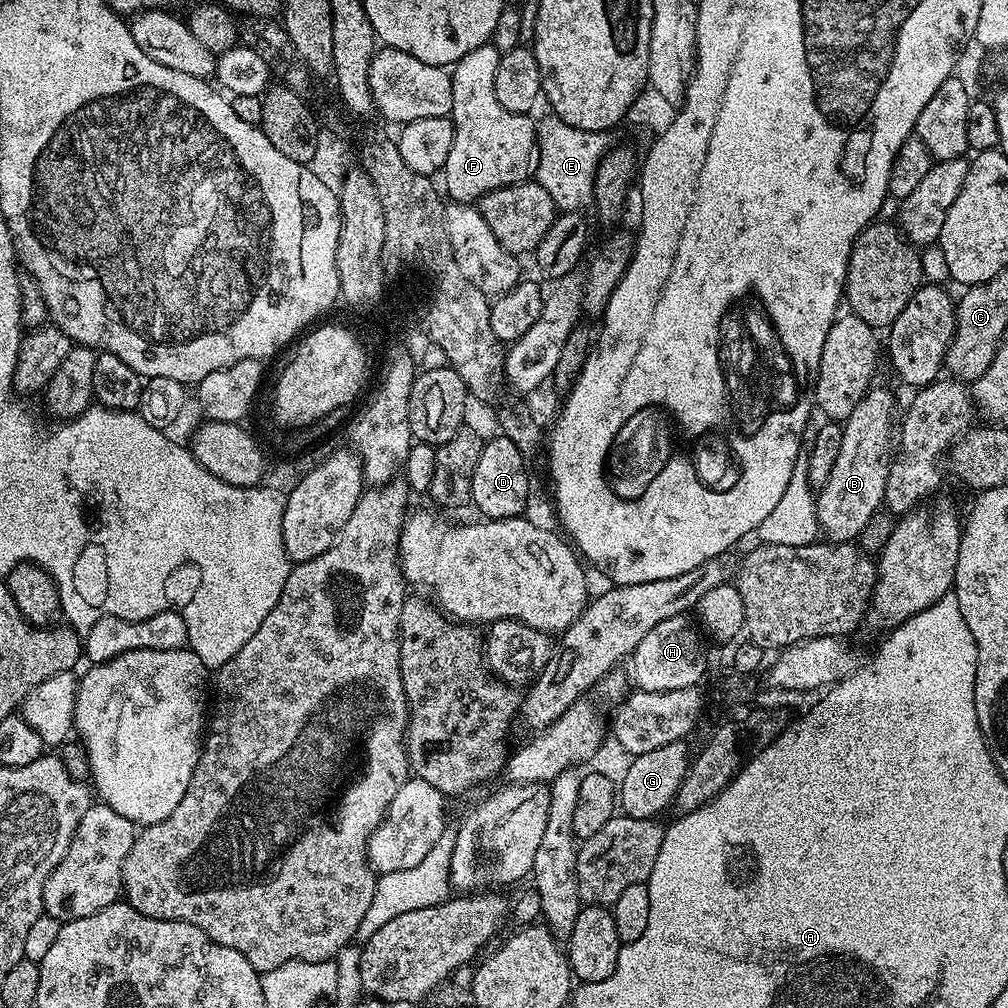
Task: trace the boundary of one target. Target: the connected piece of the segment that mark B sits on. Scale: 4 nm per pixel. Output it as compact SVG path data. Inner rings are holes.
M879 386L869 388L862 402L858 402L847 420L843 421L842 427L844 433L838 459L830 469L826 486L822 486L815 497L816 521L820 523L820 532L837 544L846 544L860 537L870 518L881 511L884 503L890 464L888 447L894 444L891 394Z

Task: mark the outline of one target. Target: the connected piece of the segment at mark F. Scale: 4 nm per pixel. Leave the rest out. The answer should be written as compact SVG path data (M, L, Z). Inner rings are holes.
M495 43L483 44L478 46L478 50L470 50L470 54L458 61L450 72L450 119L456 133L442 169L442 188L447 199L458 204L479 202L487 192L523 184L536 174L540 153L536 141L536 120L531 115L506 110L506 106L499 104L494 95L494 73L498 71L500 54Z

